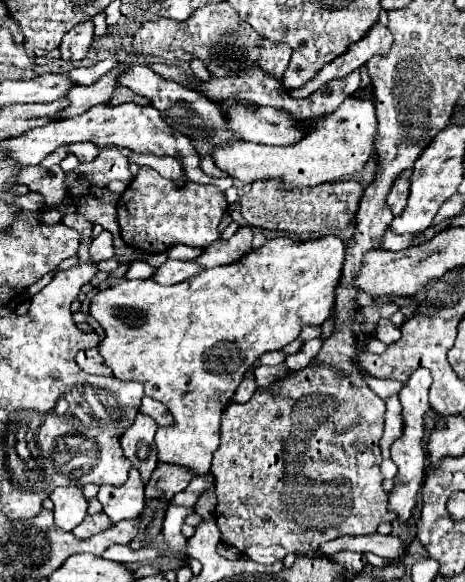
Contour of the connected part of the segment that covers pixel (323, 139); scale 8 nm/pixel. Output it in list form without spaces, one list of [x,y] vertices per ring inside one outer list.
[[[346,98],[336,112],[318,116],[314,118],[314,122],[316,124],[294,146],[280,148],[252,142],[234,142],[230,144],[230,148],[216,148],[212,158],[222,172],[242,182],[280,178],[286,188],[302,188],[354,176],[364,168],[370,154],[374,154],[374,136],[378,122],[372,100]]]

